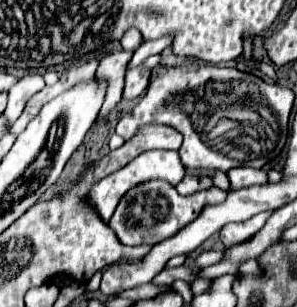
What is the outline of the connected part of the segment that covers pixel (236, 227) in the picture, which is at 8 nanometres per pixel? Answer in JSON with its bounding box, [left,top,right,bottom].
[220,213,270,249]

